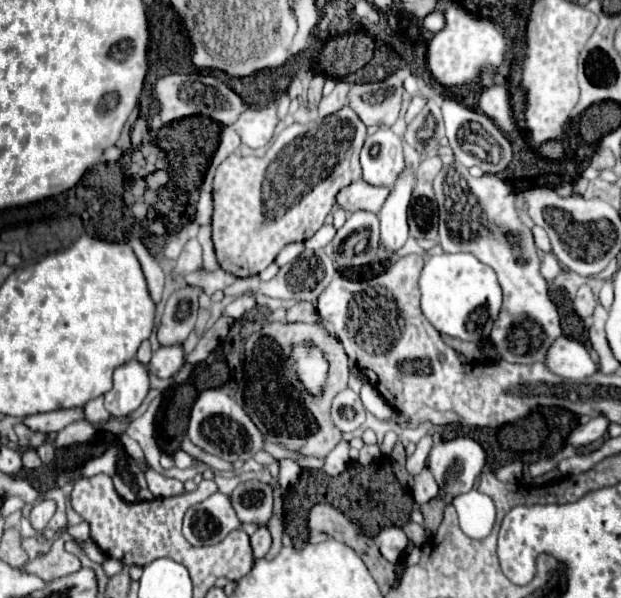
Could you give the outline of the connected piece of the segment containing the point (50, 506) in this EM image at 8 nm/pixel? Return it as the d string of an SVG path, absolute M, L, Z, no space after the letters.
M43 499L37 505L33 505L33 509L31 509L31 523L33 523L33 527L35 529L45 529L45 525L53 517L55 509L57 509L57 503L53 499Z

